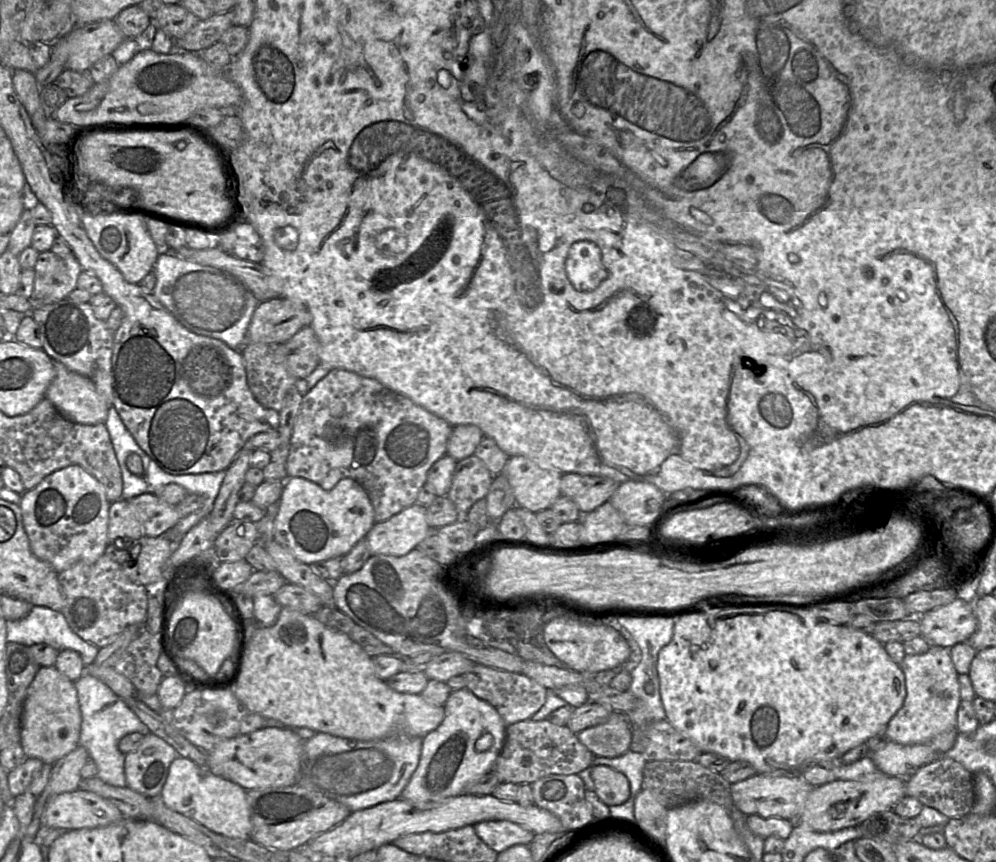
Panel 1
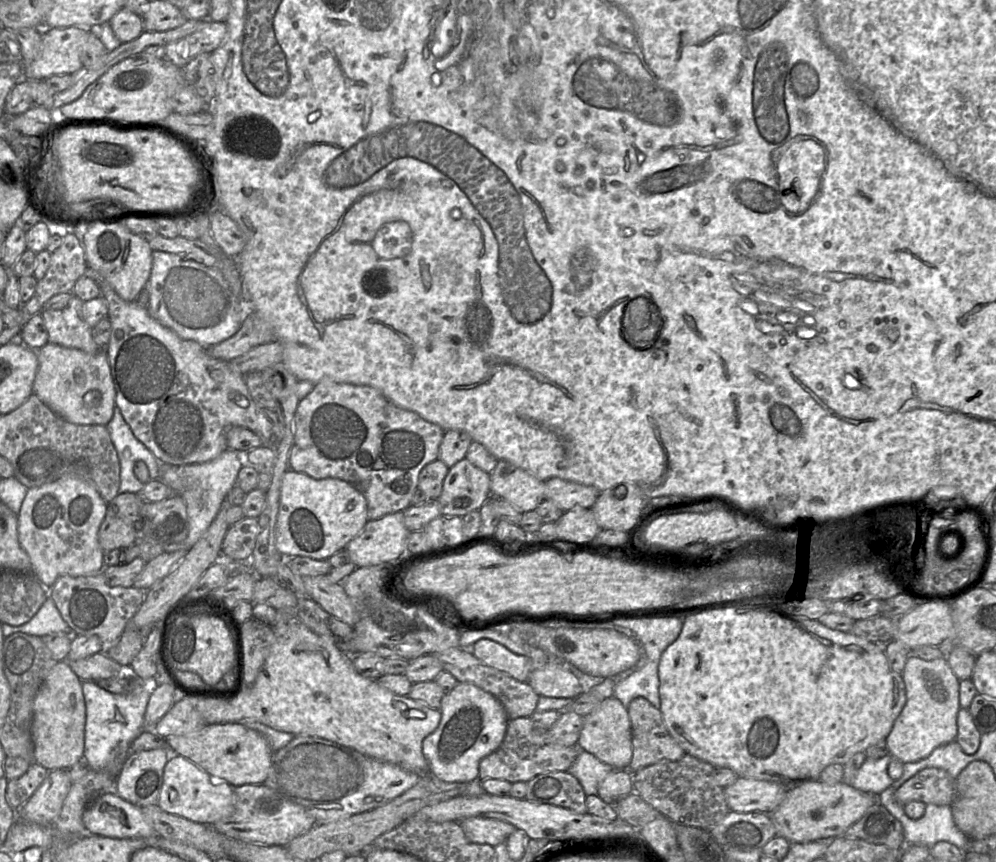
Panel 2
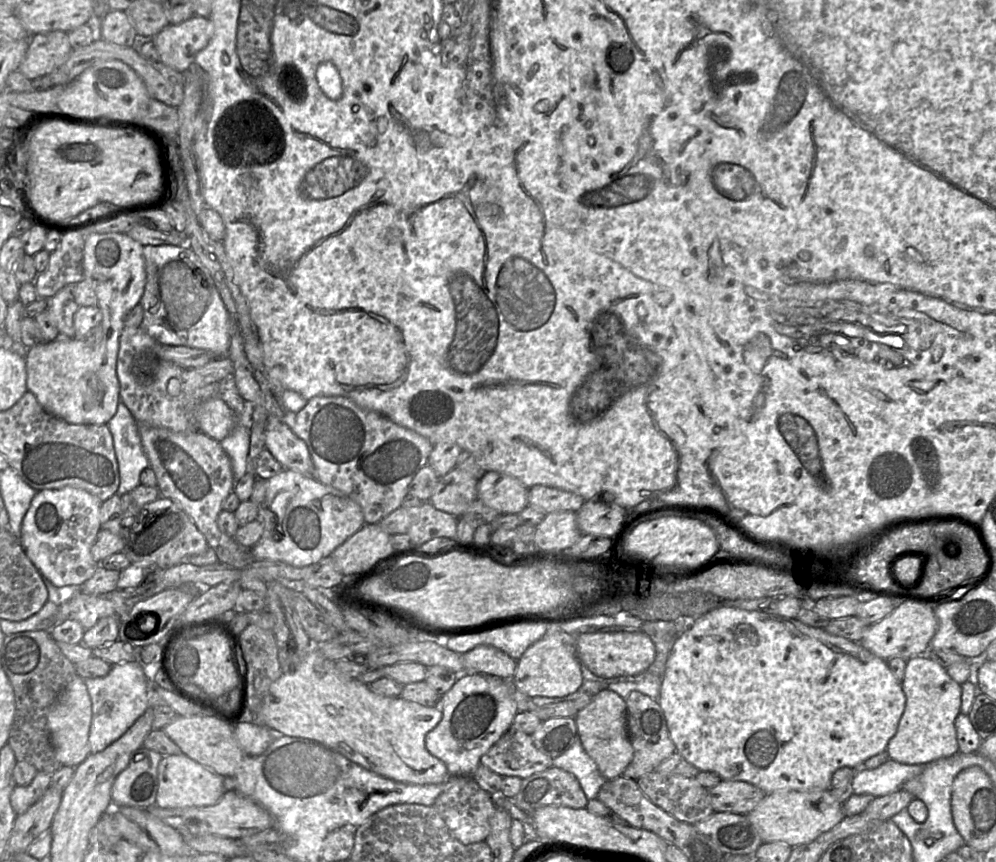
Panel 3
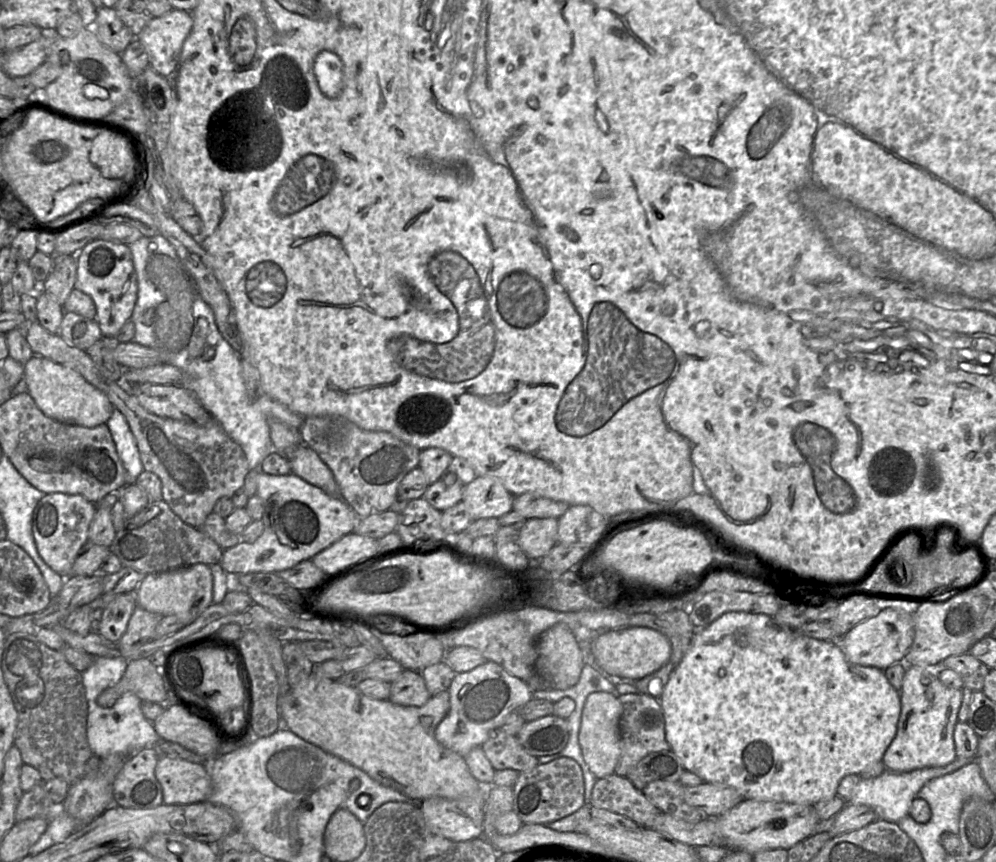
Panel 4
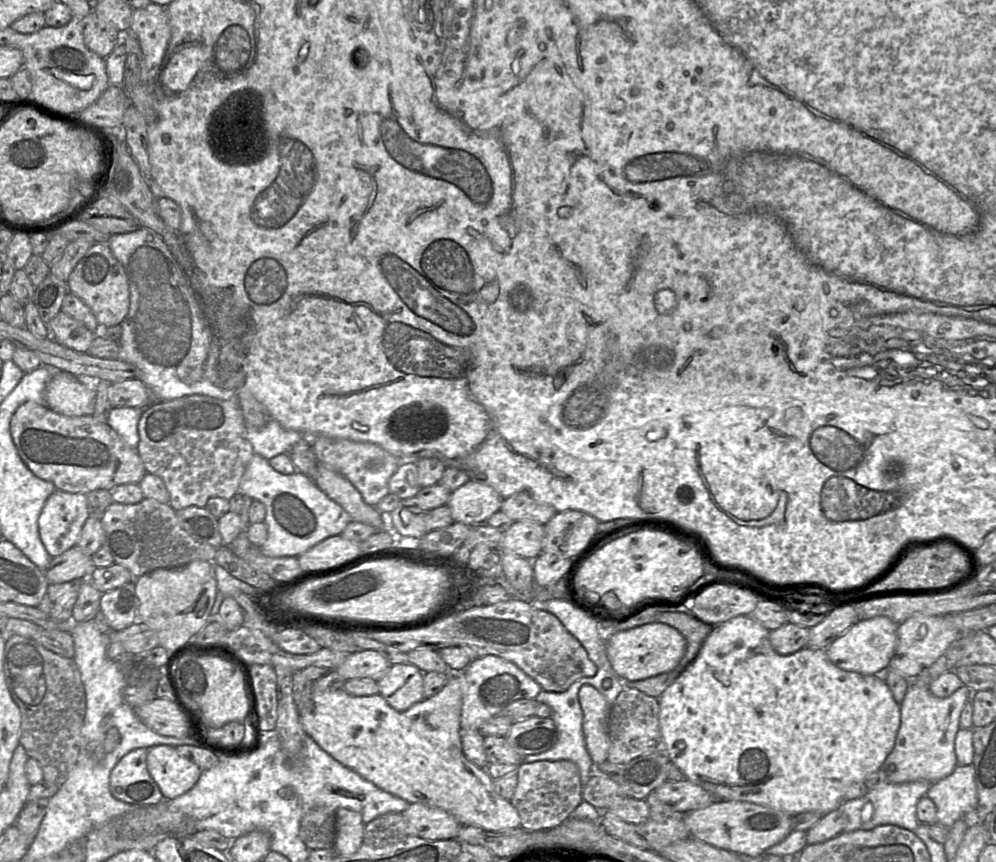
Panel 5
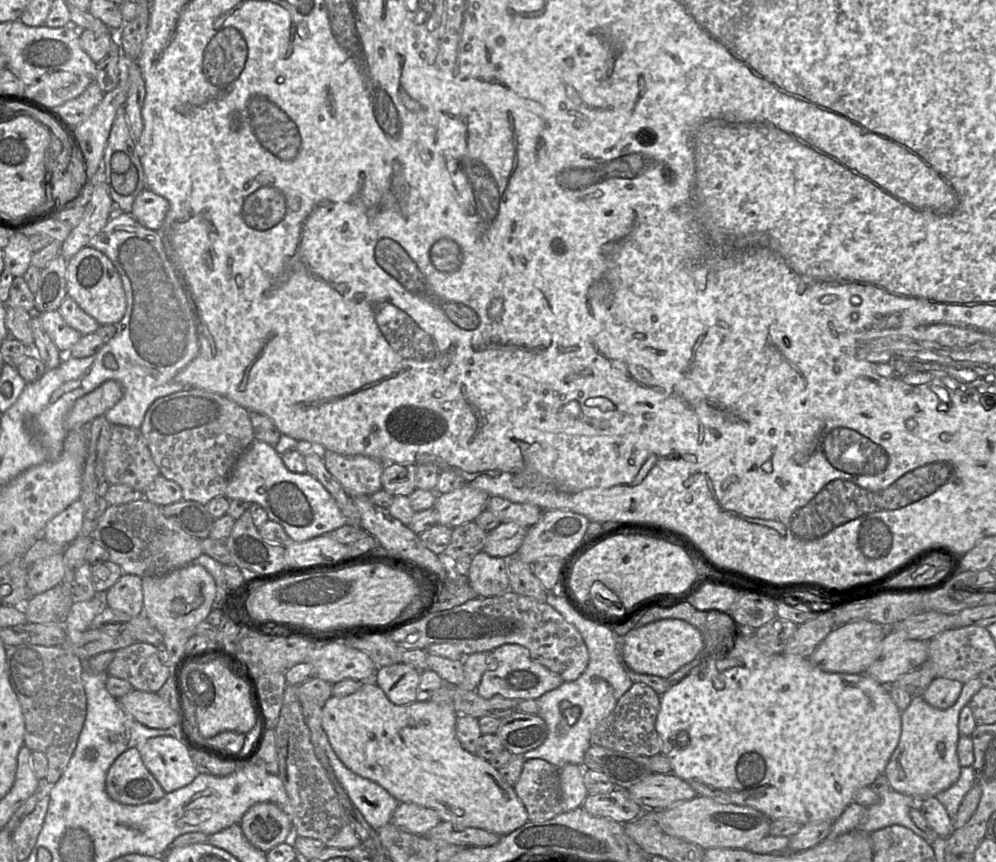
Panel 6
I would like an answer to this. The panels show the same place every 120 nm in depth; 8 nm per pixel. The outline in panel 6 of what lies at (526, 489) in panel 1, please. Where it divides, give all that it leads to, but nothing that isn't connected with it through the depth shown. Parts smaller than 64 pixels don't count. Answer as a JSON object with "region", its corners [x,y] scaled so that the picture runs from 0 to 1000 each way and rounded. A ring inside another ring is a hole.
{"region":[[[471,563],[448,573],[440,573],[436,586],[440,608],[457,613],[475,606],[488,590],[491,578],[487,571]]]}

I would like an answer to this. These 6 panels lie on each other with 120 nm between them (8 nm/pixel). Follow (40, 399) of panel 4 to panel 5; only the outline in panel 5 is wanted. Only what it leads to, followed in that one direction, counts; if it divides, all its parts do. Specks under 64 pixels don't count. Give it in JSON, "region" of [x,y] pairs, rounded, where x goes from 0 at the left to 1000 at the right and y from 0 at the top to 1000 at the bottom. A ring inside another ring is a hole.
{"region":[[[60,430],[48,444],[44,466],[52,477],[64,483],[92,481],[96,455],[68,432]]]}

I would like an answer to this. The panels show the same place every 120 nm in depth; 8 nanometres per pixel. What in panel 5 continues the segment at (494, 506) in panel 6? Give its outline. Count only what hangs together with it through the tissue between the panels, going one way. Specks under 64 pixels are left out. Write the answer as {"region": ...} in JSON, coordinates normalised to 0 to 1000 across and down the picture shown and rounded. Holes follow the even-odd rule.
{"region":[[[528,571],[505,578],[502,593],[517,606],[533,604],[542,609],[548,609],[559,595],[555,587],[537,581]]]}

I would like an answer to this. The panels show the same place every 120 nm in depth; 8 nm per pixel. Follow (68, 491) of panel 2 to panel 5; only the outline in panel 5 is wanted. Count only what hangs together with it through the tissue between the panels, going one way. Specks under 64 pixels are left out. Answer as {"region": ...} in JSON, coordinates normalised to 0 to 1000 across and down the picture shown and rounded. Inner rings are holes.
{"region":[[[55,568],[38,601],[40,625],[49,644],[56,646],[76,633],[88,601],[85,573]]]}

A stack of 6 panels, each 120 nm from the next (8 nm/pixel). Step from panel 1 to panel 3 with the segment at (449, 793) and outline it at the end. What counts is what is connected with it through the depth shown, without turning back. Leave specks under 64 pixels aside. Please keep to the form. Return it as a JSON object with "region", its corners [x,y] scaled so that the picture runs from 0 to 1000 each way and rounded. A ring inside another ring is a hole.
{"region":[[[482,781],[461,783],[456,795],[443,806],[439,818],[444,825],[444,833],[428,852],[427,867],[434,877],[448,887],[451,899],[474,900],[482,886],[482,878],[513,843],[520,826],[508,789]]]}

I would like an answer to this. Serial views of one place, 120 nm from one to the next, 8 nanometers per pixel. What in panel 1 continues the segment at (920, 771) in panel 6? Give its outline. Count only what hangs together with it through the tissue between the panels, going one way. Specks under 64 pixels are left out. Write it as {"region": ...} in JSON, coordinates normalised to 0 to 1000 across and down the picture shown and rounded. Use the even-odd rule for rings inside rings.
{"region":[[[935,748],[928,759],[910,759],[904,774],[909,784],[910,809],[907,819],[893,836],[890,852],[894,860],[906,864],[932,863],[944,850],[961,846],[961,824],[965,813],[962,781],[953,756],[954,752]]]}

